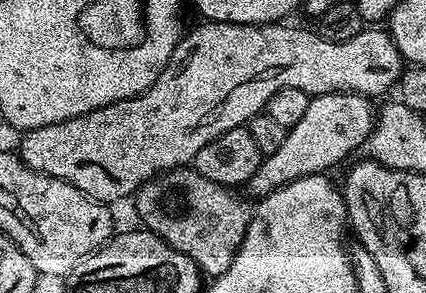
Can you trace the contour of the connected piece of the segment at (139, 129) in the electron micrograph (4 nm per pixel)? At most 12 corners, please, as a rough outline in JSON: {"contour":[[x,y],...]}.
{"contour":[[181,34],[141,95],[23,132],[21,161],[129,198],[267,108],[391,92],[391,35]]}

